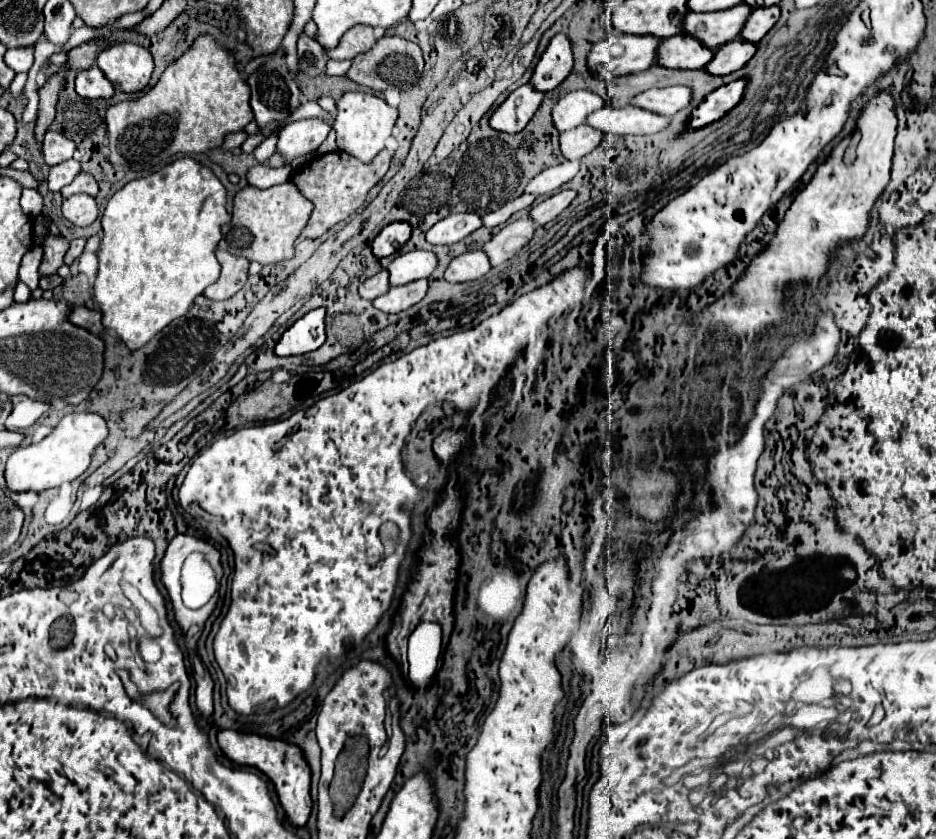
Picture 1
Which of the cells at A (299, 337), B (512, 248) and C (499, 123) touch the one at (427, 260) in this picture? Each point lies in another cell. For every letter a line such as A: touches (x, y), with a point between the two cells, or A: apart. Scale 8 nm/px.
A: apart
B: apart
C: apart

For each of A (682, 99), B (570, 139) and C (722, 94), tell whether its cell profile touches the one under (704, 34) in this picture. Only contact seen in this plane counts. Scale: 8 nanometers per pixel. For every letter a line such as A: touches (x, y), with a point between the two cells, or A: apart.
A: apart
B: apart
C: apart

